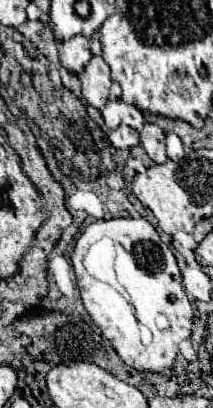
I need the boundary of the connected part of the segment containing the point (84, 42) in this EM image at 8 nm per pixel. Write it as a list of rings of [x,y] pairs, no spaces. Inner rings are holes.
[[[74,36],[66,42],[60,44],[60,50],[58,50],[58,56],[60,56],[60,64],[74,72],[76,76],[82,74],[82,70],[86,68],[86,64],[90,62],[92,58],[92,52],[90,52],[90,38],[86,36]]]

